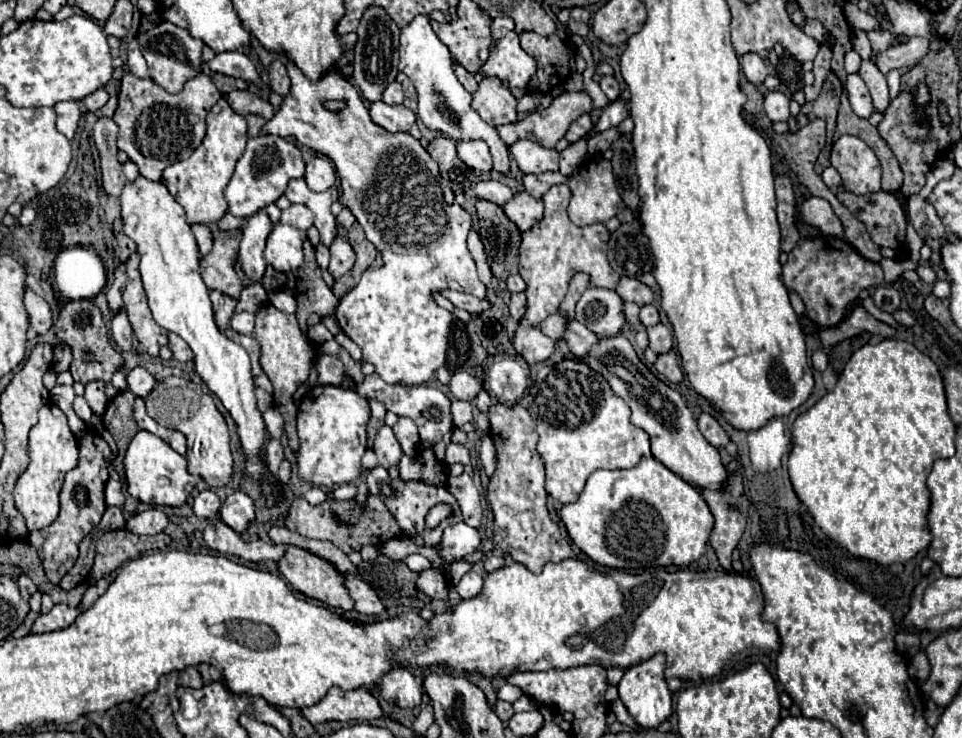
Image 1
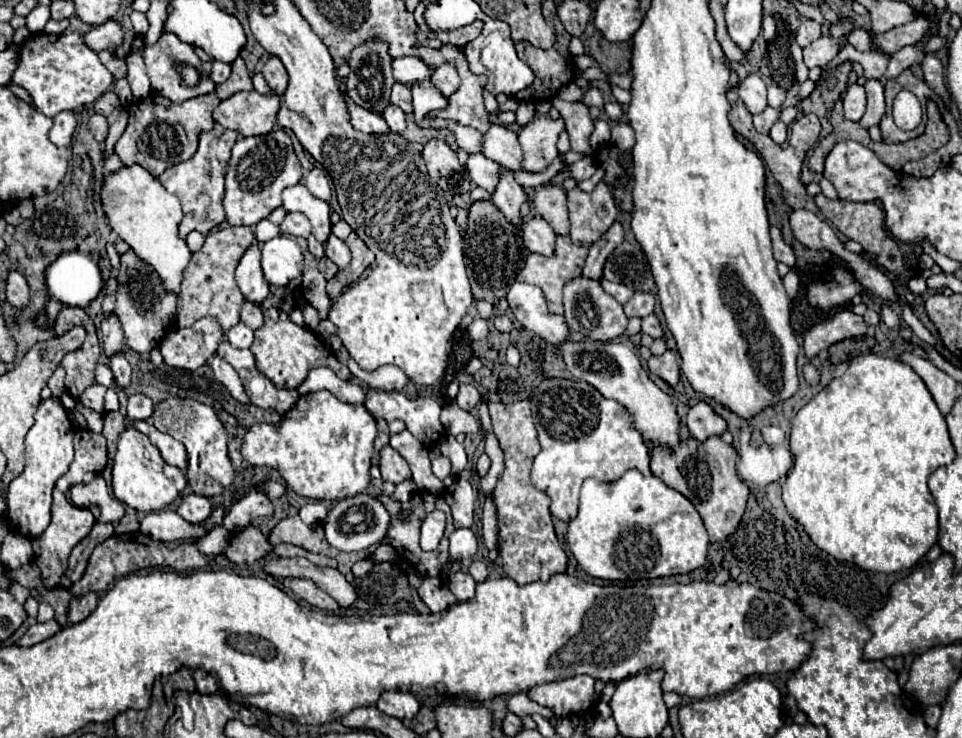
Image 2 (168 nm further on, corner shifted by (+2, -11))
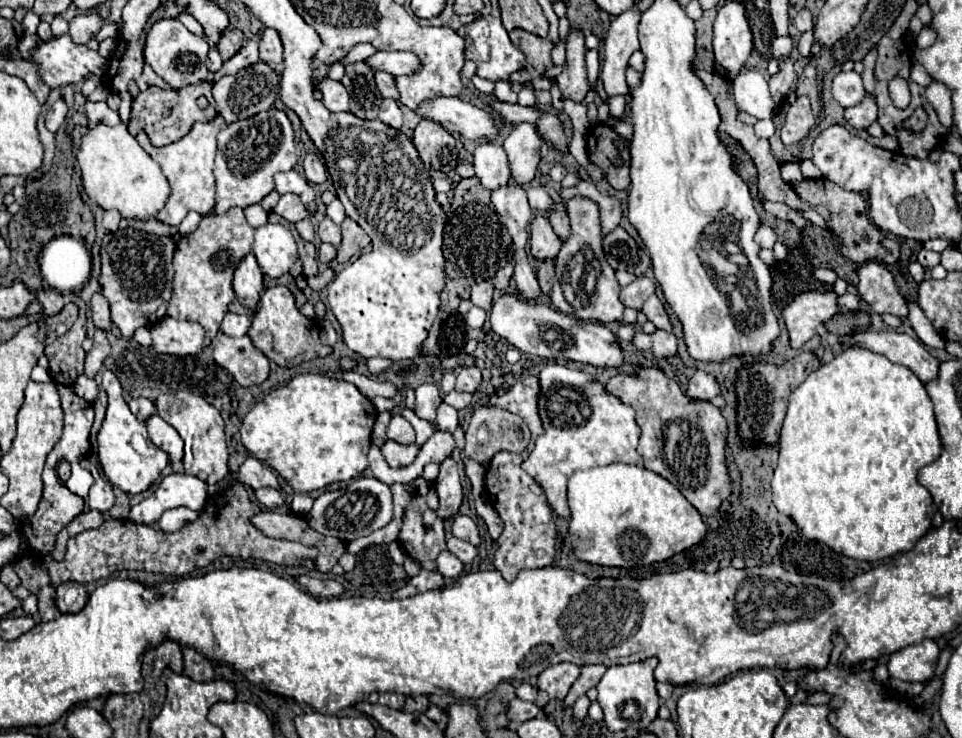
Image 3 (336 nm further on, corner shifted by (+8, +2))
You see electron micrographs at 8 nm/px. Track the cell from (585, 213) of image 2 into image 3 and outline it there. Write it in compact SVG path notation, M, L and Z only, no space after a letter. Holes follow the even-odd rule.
M571 197L567 201L567 215L571 219L571 235L557 255L557 277L551 293L551 303L561 313L581 321L621 321L623 303L619 301L619 283L603 255L597 203L583 197Z

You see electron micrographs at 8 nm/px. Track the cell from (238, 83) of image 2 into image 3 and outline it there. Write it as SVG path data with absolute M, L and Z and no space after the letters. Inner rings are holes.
M227 29L217 45L217 51L221 53L223 61L229 61L243 45L243 33L237 31L237 29Z

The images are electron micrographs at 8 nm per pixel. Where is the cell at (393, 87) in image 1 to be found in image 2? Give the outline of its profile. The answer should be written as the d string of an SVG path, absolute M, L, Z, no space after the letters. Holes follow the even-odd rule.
M389 104L387 110L383 112L383 118L385 118L385 122L387 122L387 126L389 126L391 132L401 134L405 130L405 112L399 106Z

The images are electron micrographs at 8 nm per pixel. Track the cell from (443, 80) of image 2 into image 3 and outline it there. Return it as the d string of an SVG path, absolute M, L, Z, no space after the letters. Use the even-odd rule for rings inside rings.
M379 51L377 55L369 57L367 63L375 71L387 71L395 77L419 73L419 69L423 69L423 65L419 65L419 57L415 57L415 53L405 53L405 51L393 51L393 53Z

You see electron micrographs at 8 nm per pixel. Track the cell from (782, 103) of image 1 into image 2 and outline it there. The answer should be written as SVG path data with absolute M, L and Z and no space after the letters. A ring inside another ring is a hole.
M777 120L777 122L773 124L769 136L771 136L771 140L773 140L775 144L783 144L785 138L787 138L787 126L785 126L781 120Z

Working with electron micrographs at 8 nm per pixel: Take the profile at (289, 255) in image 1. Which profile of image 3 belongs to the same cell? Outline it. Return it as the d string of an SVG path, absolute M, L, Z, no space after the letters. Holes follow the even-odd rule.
M267 223L255 231L253 255L261 271L269 277L281 277L297 261L297 243L291 231L283 225Z

